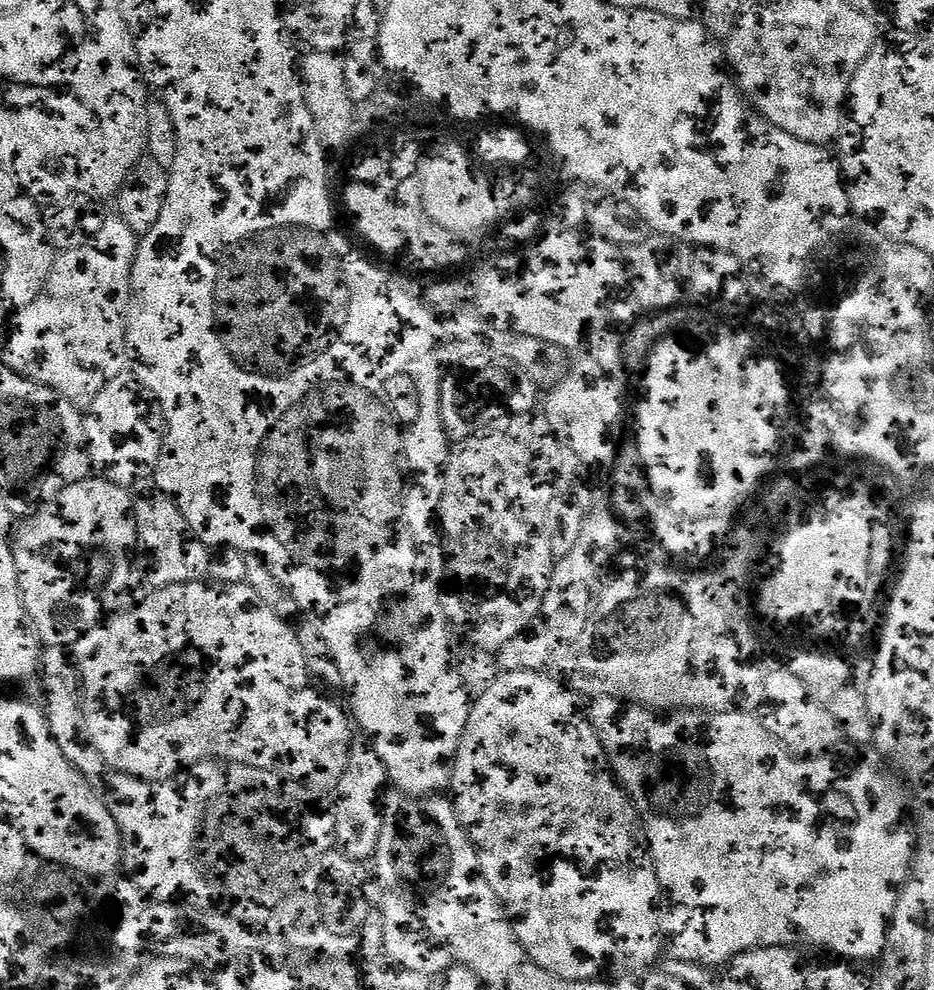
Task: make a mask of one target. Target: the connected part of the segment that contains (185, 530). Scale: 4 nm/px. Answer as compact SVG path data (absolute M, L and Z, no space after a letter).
M149 486L135 493L132 516L136 519L136 543L148 559L148 580L153 589L178 586L208 576L212 561L208 545L193 534L186 518L182 518L182 510L178 510L176 503L161 488Z

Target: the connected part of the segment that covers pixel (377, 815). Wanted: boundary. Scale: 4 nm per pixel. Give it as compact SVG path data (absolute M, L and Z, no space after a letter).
M353 743L348 755L348 765L342 778L335 785L336 808L334 819L336 822L336 844L339 851L352 860L368 862L375 857L378 850L378 834L382 834L382 797L389 787L386 766L382 758L378 758L371 743Z

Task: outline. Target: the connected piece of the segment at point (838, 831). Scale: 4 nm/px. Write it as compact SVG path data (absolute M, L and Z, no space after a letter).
M595 698L589 704L592 705L587 705L586 708L588 720L594 726L598 738L602 742L604 753L608 756L609 764L612 765L612 773L616 775L617 780L620 781L621 788L627 791L628 795L632 797L632 803L636 805L636 810L639 812L643 824L642 831L646 837L646 843L652 858L652 865L656 867L656 873L660 879L660 887L663 895L666 897L667 903L668 900L672 903L672 909L666 912L666 936L667 939L668 936L672 939L671 955L675 957L675 959L681 960L682 962L690 962L691 964L703 964L706 968L715 969L717 967L716 964L721 964L721 966L727 965L734 957L739 956L740 953L753 952L755 948L783 948L785 946L804 946L800 944L817 944L820 948L829 948L829 950L836 955L833 957L843 958L848 962L860 962L856 960L879 961L886 946L888 927L892 921L892 915L898 902L900 890L908 881L908 873L912 871L912 859L916 857L918 847L918 839L916 840L915 834L908 829L907 824L907 820L910 820L909 797L902 787L901 777L897 775L883 759L835 760L835 755L832 754L813 756L811 758L797 758L783 748L778 742L778 738L774 738L774 734L770 734L770 730L766 730L766 726L760 720L759 715L752 713L751 716L751 711L748 710L737 710L734 712L693 712L691 710L681 710L669 715L667 718L661 718L657 713L646 708L639 706L625 707L621 701L615 700L614 698Z

